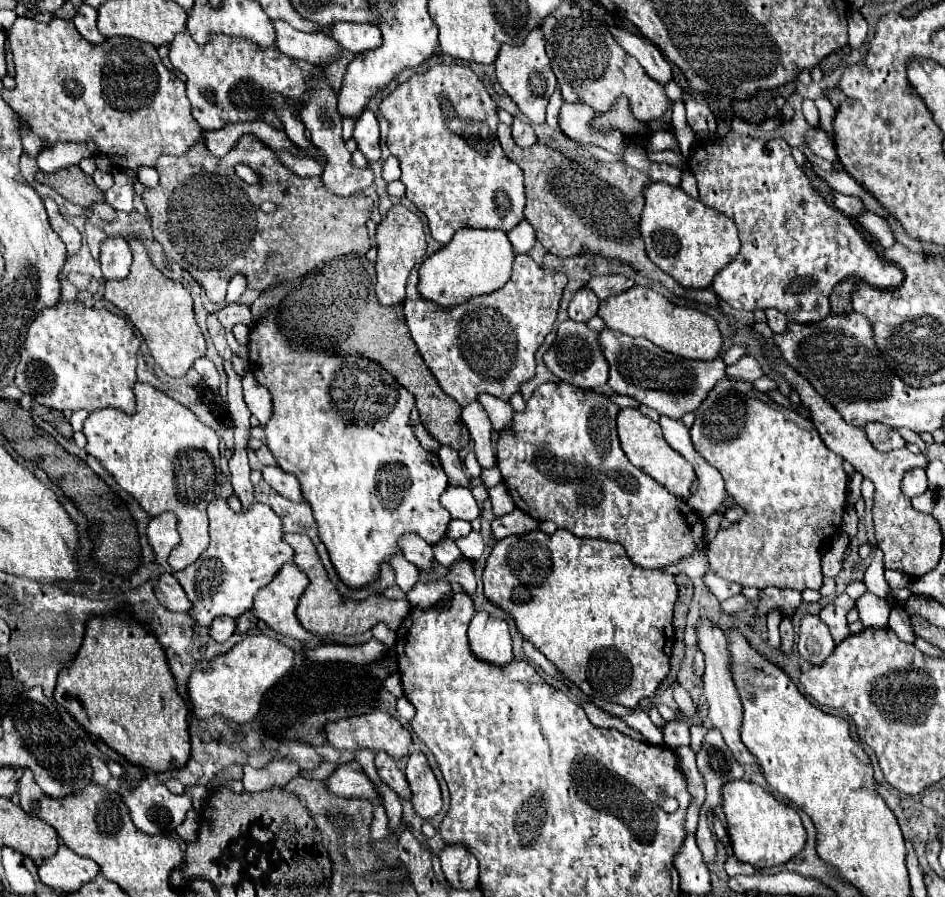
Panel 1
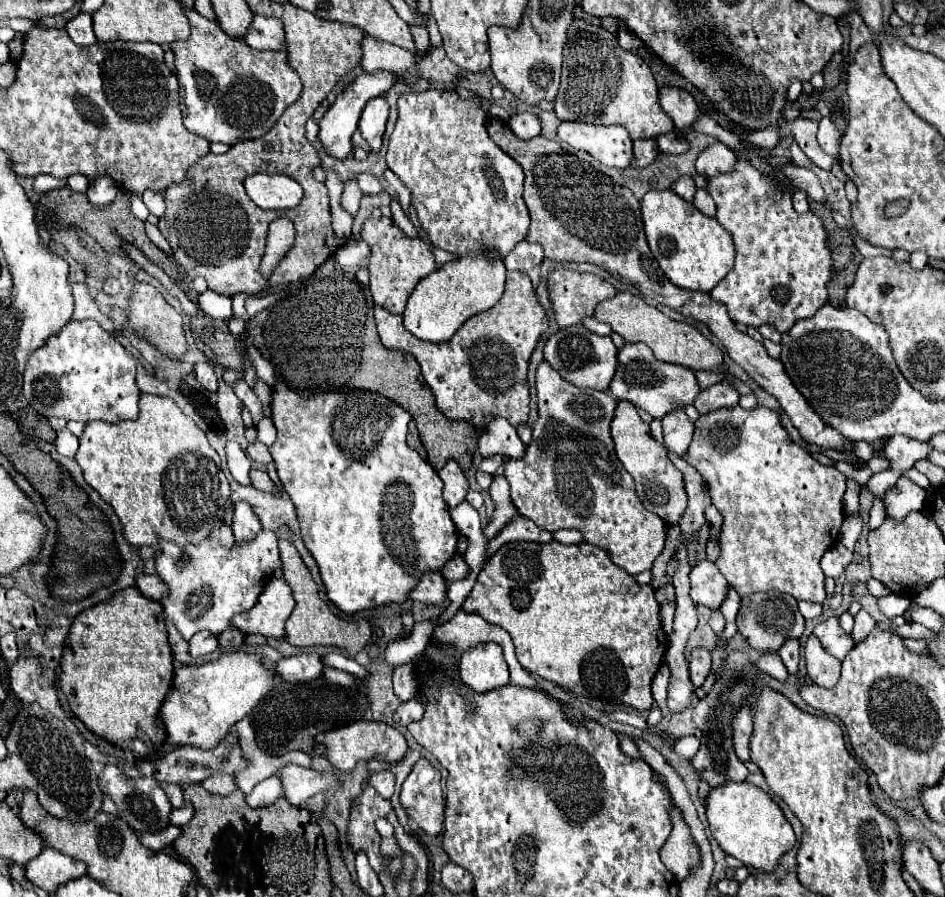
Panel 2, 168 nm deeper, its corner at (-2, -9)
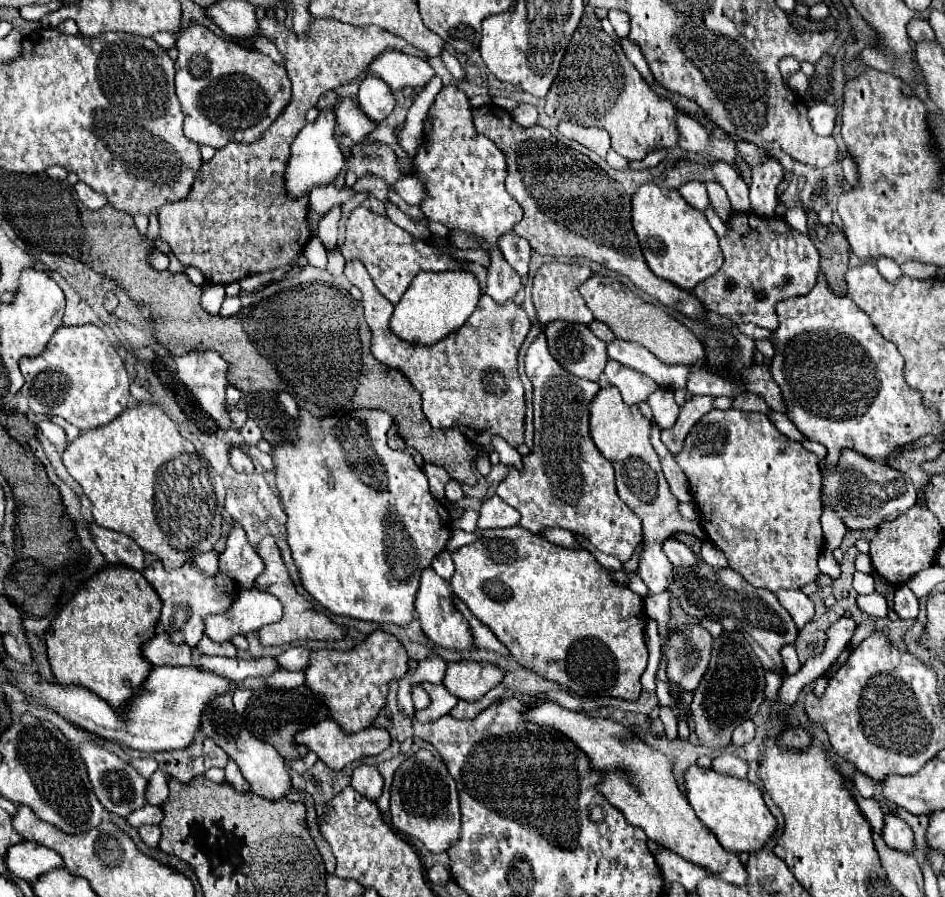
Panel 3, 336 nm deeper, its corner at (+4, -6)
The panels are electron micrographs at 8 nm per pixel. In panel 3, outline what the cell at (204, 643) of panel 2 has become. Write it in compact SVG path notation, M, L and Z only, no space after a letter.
M157 634L143 646L145 660L153 666L191 666L189 646L177 646L169 642L169 636Z

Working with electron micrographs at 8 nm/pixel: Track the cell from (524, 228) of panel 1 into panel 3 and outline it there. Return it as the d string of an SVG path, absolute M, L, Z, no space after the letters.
M513 232L505 234L505 238L501 238L501 252L503 252L505 260L509 262L509 266L521 278L525 278L527 272L529 272L529 258L531 258L529 242L525 242L525 238L521 238Z

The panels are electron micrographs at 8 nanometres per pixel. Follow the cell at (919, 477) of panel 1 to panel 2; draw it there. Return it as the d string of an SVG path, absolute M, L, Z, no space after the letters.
M899 477L895 487L891 487L883 495L883 503L885 503L885 509L891 517L903 519L905 515L909 515L913 511L923 509L925 489L911 483L911 479L907 479L907 477Z

